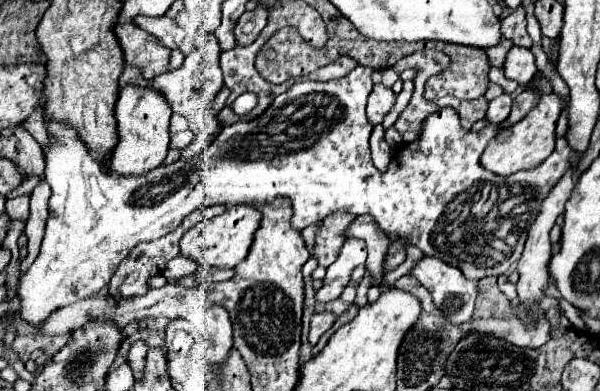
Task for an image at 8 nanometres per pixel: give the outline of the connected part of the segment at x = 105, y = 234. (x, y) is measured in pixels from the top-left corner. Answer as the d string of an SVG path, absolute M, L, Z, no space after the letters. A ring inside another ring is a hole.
M358 64L350 74L346 74L344 78L338 78L338 80L328 80L328 82L298 82L298 84L294 84L290 90L286 90L284 94L276 96L276 100L274 100L274 102L264 110L264 114L260 114L258 118L248 120L248 122L244 122L244 120L242 120L242 122L234 122L232 126L222 128L222 132L216 136L216 140L214 140L202 154L194 156L192 160L188 160L188 162L176 160L174 164L158 166L156 170L150 170L150 172L140 174L140 176L118 176L118 174L114 174L114 172L112 172L112 176L110 176L110 174L104 174L104 170L100 168L100 164L98 164L98 162L94 160L94 156L86 150L86 146L78 140L76 132L74 132L70 126L48 124L50 136L54 138L54 140L50 142L50 146L44 150L44 156L46 156L46 182L48 182L50 188L52 188L50 216L48 216L48 222L46 222L46 234L44 234L44 240L42 240L42 246L40 246L40 254L38 254L38 258L34 260L34 264L30 266L30 270L20 278L18 294L20 294L20 298L22 298L22 306L20 306L20 316L22 316L22 320L26 320L28 324L38 326L50 312L54 312L54 310L58 310L58 308L62 308L62 306L68 306L68 304L72 304L72 302L76 302L76 300L80 300L80 298L86 298L86 296L90 296L90 294L98 294L104 286L108 286L108 282L110 282L112 274L116 272L118 264L128 256L128 252L130 252L138 242L162 238L164 234L172 232L172 230L184 220L184 216L192 214L192 212L198 210L198 208L216 206L216 204L224 204L224 206L236 206L236 204L268 204L268 202L272 202L276 196L290 198L290 202L292 202L292 206L294 206L294 228L296 228L296 230L302 230L302 228L306 228L306 226L310 226L310 224L318 224L318 222L322 222L330 212L336 212L336 210L352 212L352 214L356 214L356 216L358 216L358 214L370 214L370 216L376 220L376 224L380 226L380 230L384 230L386 234L392 234L392 232L394 232L398 238L408 240L410 244L418 246L424 254L428 254L428 256L434 256L434 254L436 254L436 256L438 256L440 260L444 260L446 264L458 266L458 268L464 272L466 278L480 280L480 278L486 278L486 276L504 274L512 264L518 262L518 258L520 258L520 254L522 254L522 248L524 248L524 242L526 242L528 228L530 228L530 224L536 220L536 216L538 216L538 212L540 212L542 200L548 196L548 192L558 184L558 180L560 180L568 170L576 170L576 168L578 168L578 164L580 164L580 160L582 160L582 154L578 154L578 152L568 144L568 138L562 136L562 138L558 138L554 152L552 152L540 166L536 166L536 168L532 168L532 170L520 170L520 172L514 172L512 176L502 178L502 176L492 174L490 170L486 170L486 168L480 164L480 156L482 156L484 148L488 146L490 138L494 138L494 136L502 130L502 124L492 124L492 126L486 126L486 128L480 130L480 132L472 132L472 130L462 128L460 116L458 116L458 112L456 112L454 108L442 108L442 110L430 114L430 116L422 122L422 130L420 130L418 140L414 140L414 142L410 142L410 144L402 144L402 146L398 146L398 148L394 150L392 162L388 164L386 172L380 172L380 170L374 166L372 158L370 158L369 131L373 130L373 125L370 124L368 118L366 118L366 100L368 100L368 96L370 96L372 86L374 86L374 84L372 84L372 72L374 72L372 68ZM474 182L492 182L492 184L504 186L504 188L508 190L508 200L506 200L506 202L510 202L508 208L504 206L504 210L506 210L504 214L498 212L496 218L484 218L484 222L482 222L480 226L478 226L478 220L476 220L476 218L460 218L460 204L454 206L456 196L458 196L460 192L468 190ZM484 248L488 248L488 250L500 250L500 264L498 264L498 266L486 266L486 260L480 258L480 254L478 254L478 250L484 250Z

